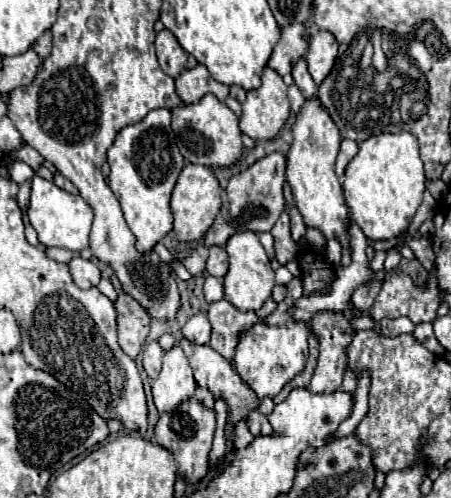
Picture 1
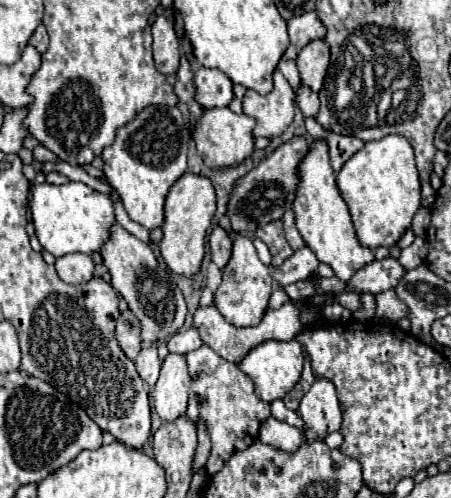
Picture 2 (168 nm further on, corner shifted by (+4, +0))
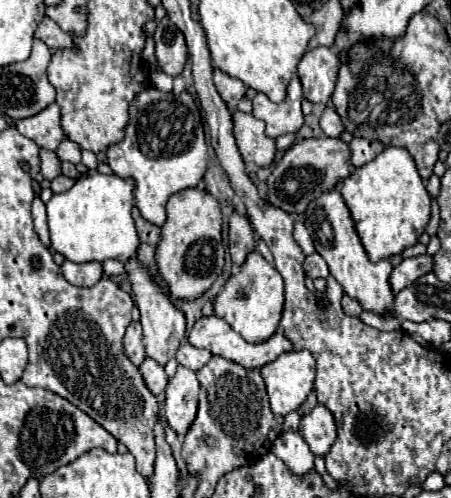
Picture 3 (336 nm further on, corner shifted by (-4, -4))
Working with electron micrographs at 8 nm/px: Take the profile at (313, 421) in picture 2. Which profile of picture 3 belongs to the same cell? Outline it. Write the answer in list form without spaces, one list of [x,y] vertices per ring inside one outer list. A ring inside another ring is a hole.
[[[318,403],[308,415],[302,417],[300,433],[314,455],[326,455],[338,437],[334,415]]]

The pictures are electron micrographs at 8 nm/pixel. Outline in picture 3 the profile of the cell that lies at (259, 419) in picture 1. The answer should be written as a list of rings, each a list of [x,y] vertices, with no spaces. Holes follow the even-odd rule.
[[[284,431],[272,445],[272,453],[280,457],[294,475],[304,475],[314,469],[314,455],[298,431]]]

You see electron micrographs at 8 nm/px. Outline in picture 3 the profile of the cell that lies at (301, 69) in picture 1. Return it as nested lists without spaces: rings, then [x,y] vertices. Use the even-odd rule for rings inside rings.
[[[326,105],[326,109],[322,111],[320,127],[322,127],[324,135],[328,135],[328,137],[340,137],[340,133],[344,131],[344,125],[342,125],[342,121],[332,105]]]

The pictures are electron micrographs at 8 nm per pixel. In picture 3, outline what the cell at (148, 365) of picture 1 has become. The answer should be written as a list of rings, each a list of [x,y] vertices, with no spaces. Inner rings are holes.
[[[146,357],[144,363],[140,365],[140,373],[142,373],[148,389],[154,395],[162,395],[164,393],[166,383],[168,383],[168,375],[166,375],[166,371],[164,371],[164,367],[160,363],[156,363],[154,359]]]

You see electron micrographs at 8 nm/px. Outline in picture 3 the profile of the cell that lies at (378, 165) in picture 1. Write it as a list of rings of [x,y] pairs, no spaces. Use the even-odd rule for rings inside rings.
[[[386,147],[370,163],[354,169],[350,177],[342,181],[340,193],[352,213],[370,261],[400,255],[418,241],[430,219],[430,195],[418,175],[412,155],[402,147]]]

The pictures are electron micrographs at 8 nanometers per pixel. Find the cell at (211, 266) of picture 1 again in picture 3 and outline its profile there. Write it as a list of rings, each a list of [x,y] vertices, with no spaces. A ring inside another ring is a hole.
[[[234,213],[230,217],[230,231],[228,231],[228,249],[234,265],[242,265],[246,255],[254,249],[252,227],[244,215]]]

